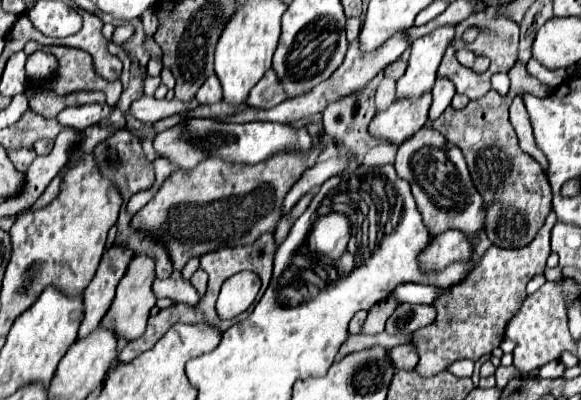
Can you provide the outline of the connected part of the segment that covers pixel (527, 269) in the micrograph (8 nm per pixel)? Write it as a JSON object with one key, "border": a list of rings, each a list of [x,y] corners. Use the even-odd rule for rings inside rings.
{"border":[[[549,212],[543,228],[535,236],[535,240],[525,248],[503,250],[503,248],[491,246],[485,252],[485,256],[477,260],[475,270],[467,280],[463,280],[463,284],[457,284],[457,288],[441,290],[443,292],[441,298],[433,304],[437,310],[435,324],[415,332],[415,340],[413,340],[419,352],[419,364],[415,370],[421,376],[439,374],[449,364],[463,358],[475,362],[501,344],[507,322],[527,298],[527,292],[525,292],[527,282],[537,272],[545,270],[547,256],[551,254],[549,236],[555,222],[557,222],[555,212]]]}

